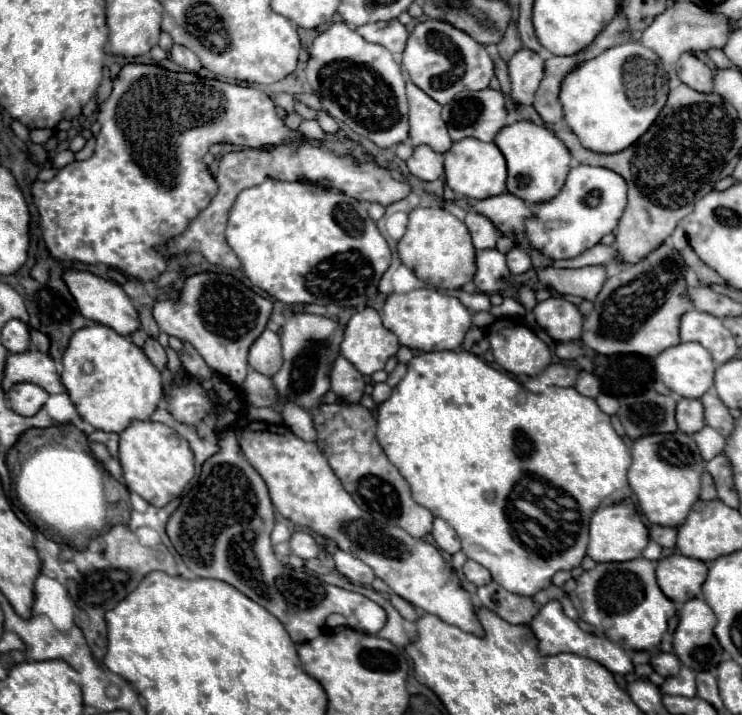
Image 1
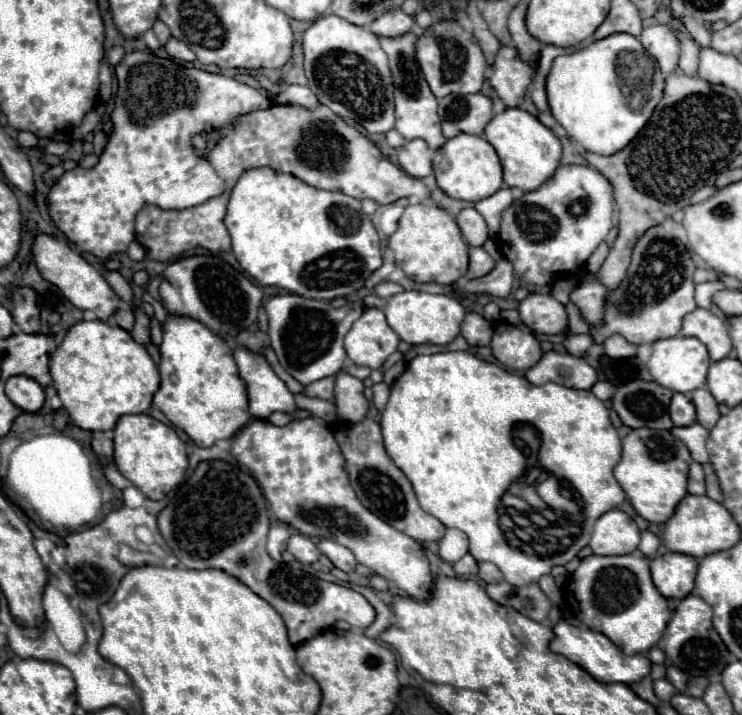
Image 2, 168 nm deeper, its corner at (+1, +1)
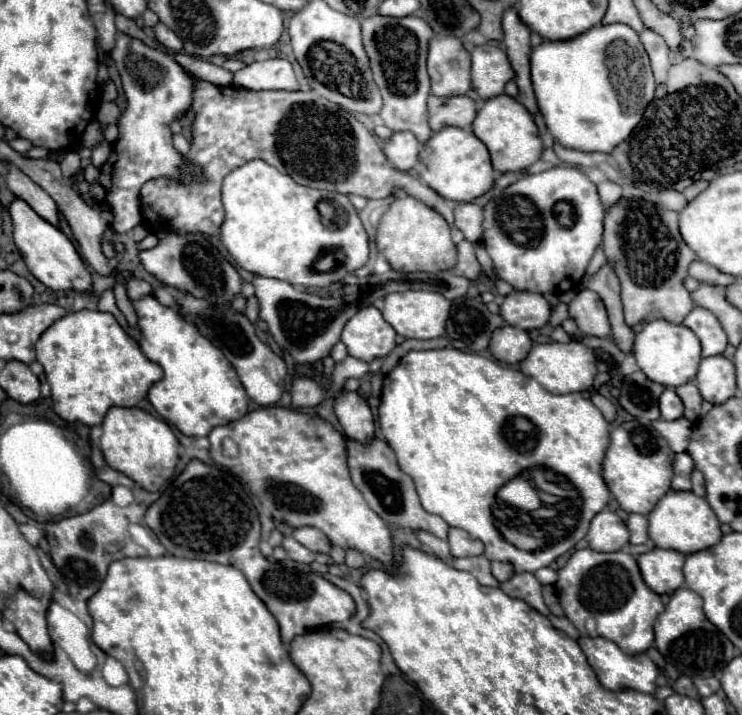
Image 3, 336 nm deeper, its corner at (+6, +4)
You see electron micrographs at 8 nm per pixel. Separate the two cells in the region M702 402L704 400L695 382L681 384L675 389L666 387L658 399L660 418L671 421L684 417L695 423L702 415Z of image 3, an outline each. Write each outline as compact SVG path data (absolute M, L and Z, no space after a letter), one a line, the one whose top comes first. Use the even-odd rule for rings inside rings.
M695 382L681 384L681 386L677 386L677 388L675 388L675 392L677 392L677 397L681 398L682 405L684 407L683 417L687 418L689 422L695 423L702 415L701 404L704 402Z
M666 387L665 390L662 390L658 405L660 418L663 420L671 421L683 417L684 407L673 387Z

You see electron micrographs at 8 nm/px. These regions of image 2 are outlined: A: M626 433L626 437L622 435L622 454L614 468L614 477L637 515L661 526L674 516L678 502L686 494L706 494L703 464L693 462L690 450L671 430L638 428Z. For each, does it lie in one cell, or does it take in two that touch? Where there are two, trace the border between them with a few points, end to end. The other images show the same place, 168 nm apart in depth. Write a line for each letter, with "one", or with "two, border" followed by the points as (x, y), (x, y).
A: two, border (693, 462), (688, 467), (687, 491), (689, 493)

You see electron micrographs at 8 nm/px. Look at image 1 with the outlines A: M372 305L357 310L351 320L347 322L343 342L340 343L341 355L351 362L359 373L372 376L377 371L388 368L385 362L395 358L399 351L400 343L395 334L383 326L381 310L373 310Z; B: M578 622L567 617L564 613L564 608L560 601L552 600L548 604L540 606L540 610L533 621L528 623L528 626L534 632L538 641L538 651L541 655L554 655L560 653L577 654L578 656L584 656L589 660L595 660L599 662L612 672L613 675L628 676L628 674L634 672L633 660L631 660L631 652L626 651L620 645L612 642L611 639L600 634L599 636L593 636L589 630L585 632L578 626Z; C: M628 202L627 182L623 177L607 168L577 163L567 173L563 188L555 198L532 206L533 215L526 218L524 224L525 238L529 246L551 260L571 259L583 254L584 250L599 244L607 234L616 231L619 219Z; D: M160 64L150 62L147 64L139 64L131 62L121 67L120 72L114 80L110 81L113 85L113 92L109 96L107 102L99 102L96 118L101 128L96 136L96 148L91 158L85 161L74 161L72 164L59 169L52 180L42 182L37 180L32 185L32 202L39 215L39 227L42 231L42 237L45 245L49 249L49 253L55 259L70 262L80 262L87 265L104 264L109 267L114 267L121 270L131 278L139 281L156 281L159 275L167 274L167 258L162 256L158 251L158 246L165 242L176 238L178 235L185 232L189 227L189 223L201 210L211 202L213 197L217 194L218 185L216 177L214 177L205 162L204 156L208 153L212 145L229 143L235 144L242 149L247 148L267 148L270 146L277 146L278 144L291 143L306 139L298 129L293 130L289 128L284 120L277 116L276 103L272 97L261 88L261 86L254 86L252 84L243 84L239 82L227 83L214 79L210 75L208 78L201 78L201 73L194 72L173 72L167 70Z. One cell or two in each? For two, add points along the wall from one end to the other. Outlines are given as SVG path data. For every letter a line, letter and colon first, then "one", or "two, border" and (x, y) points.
A: one
B: one
C: one
D: one

